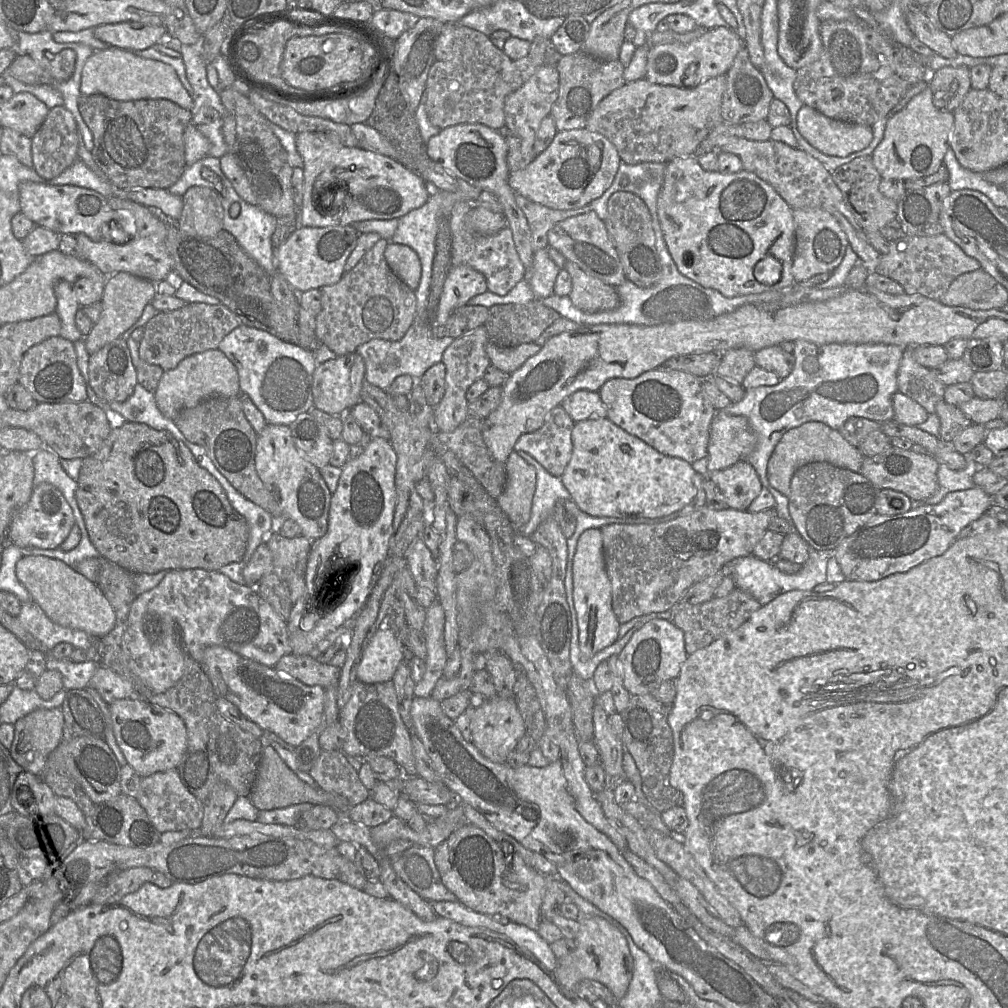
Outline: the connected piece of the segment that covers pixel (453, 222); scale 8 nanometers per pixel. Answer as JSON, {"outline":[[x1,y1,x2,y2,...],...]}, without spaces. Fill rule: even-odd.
{"outline":[[460,201,452,207,450,213,451,266,461,264,470,266,484,275,488,291,497,295,505,295,526,277,526,269,519,258,512,232,508,226,492,235,473,233,466,228,465,216,472,204,474,203]]}

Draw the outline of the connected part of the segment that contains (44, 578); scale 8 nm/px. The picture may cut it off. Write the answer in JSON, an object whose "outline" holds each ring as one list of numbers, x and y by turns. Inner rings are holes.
{"outline":[[25,553,16,564,16,576,46,616,54,623,82,630,97,639,115,626,115,612,99,587,61,560]]}

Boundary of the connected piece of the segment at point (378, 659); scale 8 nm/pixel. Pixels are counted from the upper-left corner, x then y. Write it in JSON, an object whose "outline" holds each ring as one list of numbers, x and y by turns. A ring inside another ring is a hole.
{"outline":[[384,624,375,631,363,650,357,679,367,684,391,681,402,659,400,641]]}

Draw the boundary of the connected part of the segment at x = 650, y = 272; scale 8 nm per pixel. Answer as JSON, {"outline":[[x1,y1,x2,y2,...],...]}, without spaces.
{"outline":[[614,192,608,200,607,211,604,223,619,255,626,279,641,288,654,286,661,277,662,269,651,214,645,202,631,192]]}

